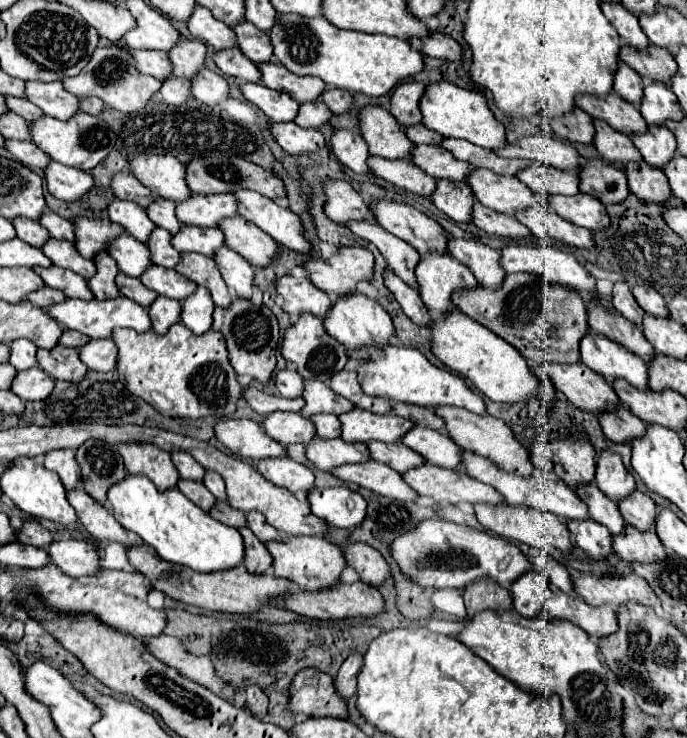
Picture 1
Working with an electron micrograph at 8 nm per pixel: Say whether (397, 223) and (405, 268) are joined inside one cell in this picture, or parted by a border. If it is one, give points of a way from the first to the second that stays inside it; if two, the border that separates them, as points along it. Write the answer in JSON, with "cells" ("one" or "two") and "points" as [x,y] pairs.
{"cells":"two","points":[[374,220],[383,229],[390,231],[394,236],[412,245],[420,255]]}

